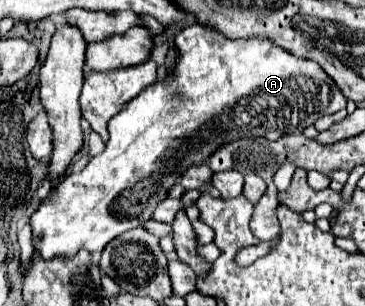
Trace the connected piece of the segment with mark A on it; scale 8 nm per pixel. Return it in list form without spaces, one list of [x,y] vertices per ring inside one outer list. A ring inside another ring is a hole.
[[[190,25],[174,37],[174,47],[178,51],[178,59],[168,69],[166,79],[146,87],[114,119],[110,119],[110,139],[106,141],[106,149],[90,157],[82,173],[66,175],[32,215],[32,243],[44,259],[58,255],[72,257],[78,249],[100,253],[114,237],[144,225],[152,219],[158,203],[168,197],[172,179],[186,173],[188,167],[208,163],[210,155],[218,151],[218,147],[246,135],[258,135],[274,141],[282,135],[292,135],[292,131],[280,129],[282,125],[296,125],[296,129],[302,131],[304,127],[314,125],[322,115],[330,115],[346,107],[346,97],[318,63],[298,59],[270,41],[234,41],[212,27]]]

